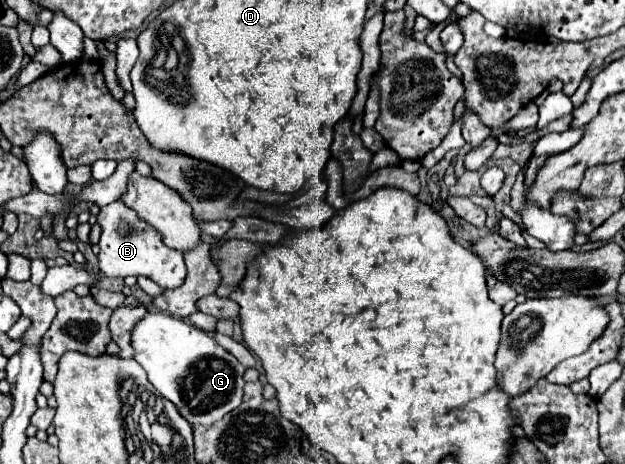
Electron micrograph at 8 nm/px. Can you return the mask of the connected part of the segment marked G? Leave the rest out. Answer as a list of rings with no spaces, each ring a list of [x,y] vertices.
[[[149,312],[133,328],[133,348],[133,358],[147,372],[149,382],[161,396],[177,406],[179,414],[191,426],[213,426],[241,404],[245,368],[223,350],[215,338],[187,324],[187,320],[163,312]]]

